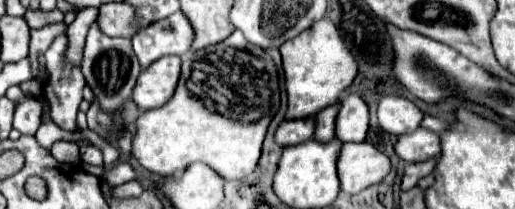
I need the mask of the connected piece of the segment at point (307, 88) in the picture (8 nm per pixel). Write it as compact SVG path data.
M328 19L316 21L310 29L296 35L292 41L286 41L280 47L282 65L286 73L286 91L288 91L288 113L286 119L302 119L316 115L320 109L334 105L342 91L356 77L356 61L350 49L344 45L336 25Z

